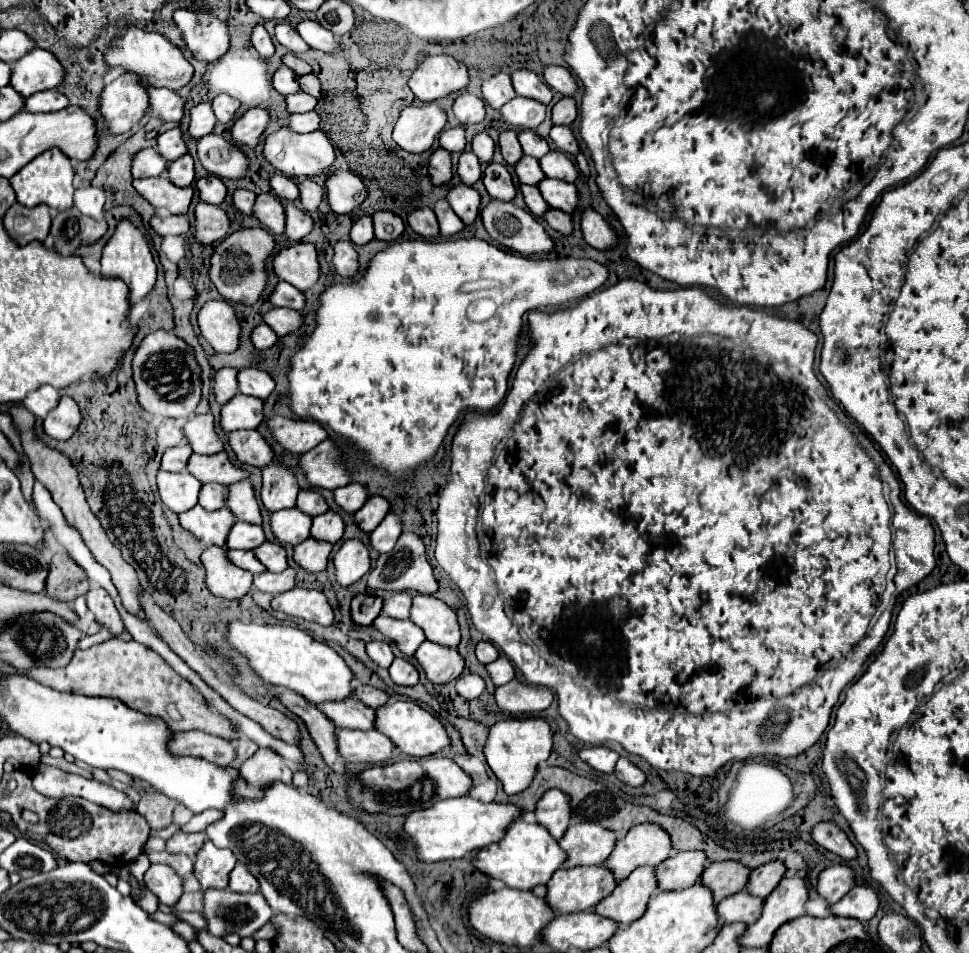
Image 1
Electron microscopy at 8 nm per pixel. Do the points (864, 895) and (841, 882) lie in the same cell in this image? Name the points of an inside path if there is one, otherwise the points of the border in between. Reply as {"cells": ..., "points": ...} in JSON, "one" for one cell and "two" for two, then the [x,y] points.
{"cells":"two","points":[[830,905],[835,904],[843,896],[846,896],[847,892],[850,892],[851,888],[857,884]]}

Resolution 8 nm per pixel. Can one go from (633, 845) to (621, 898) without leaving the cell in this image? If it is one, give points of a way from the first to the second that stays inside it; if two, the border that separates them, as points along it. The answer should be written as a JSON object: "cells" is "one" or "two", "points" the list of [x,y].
{"cells":"two","points":[[618,881],[624,880],[639,866],[647,865],[654,867]]}

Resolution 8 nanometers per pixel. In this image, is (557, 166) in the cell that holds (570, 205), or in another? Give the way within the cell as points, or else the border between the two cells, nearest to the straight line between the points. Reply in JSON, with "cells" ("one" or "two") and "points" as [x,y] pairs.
{"cells":"two","points":[[546,177],[562,180],[563,182],[575,183]]}

